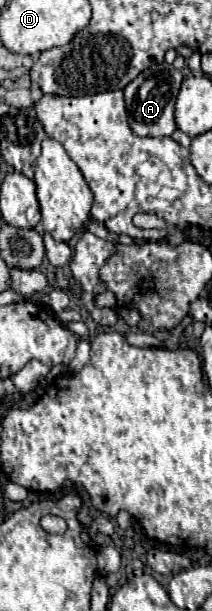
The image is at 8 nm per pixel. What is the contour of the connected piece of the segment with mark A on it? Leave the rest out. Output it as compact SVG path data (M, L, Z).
M162 63L156 67L150 67L148 71L142 71L134 81L130 81L124 89L126 107L128 107L128 119L130 127L140 137L168 137L174 133L174 103L178 97L182 85L182 73L174 69L170 63Z

